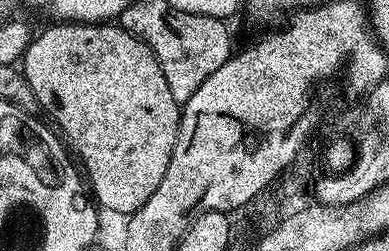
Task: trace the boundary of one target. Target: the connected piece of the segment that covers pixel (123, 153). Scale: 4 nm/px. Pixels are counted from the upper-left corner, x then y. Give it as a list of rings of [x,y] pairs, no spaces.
[[[65,22],[63,24],[52,24],[49,30],[42,31],[37,38],[35,35],[29,41],[28,50],[24,53],[22,59],[22,69],[30,88],[34,88],[34,96],[38,100],[40,110],[43,113],[48,113],[60,125],[65,140],[69,142],[67,145],[70,147],[71,153],[78,159],[79,165],[86,175],[91,197],[103,209],[105,206],[106,209],[113,210],[116,214],[124,214],[123,216],[130,216],[135,210],[142,208],[142,204],[146,204],[146,200],[150,200],[150,196],[154,196],[154,188],[158,188],[158,184],[162,184],[162,176],[166,176],[166,167],[170,164],[170,156],[174,152],[174,144],[178,140],[178,128],[180,127],[180,115],[182,113],[181,103],[176,102],[173,94],[170,93],[170,87],[166,85],[166,76],[162,76],[162,68],[158,64],[152,49],[140,38],[137,38],[135,34],[131,34],[129,30],[123,30],[119,24]]]

